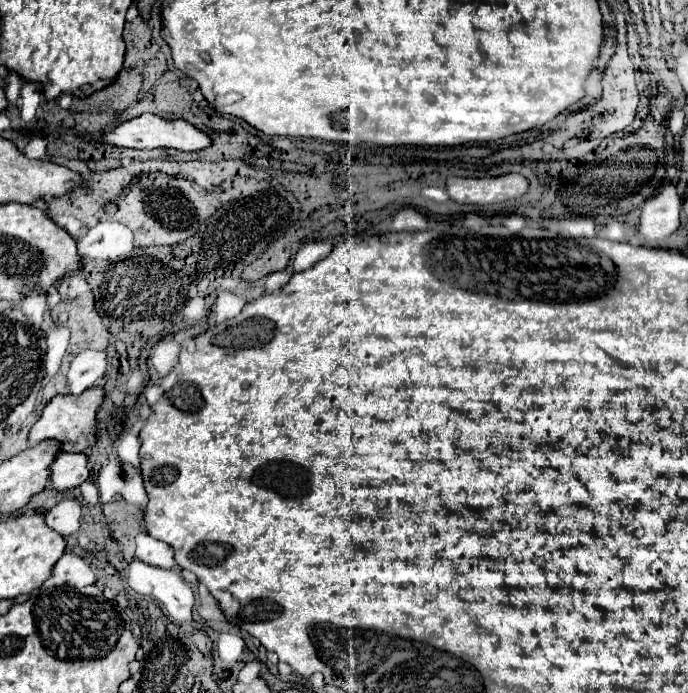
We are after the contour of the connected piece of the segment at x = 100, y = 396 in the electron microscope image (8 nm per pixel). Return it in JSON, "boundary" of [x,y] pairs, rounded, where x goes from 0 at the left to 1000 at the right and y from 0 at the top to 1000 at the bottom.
{"boundary":[[[145,557],[128,560],[113,571],[93,569],[93,571],[76,574],[67,583],[58,606],[44,620],[44,644],[52,644],[61,635],[78,632],[78,635],[90,638],[93,652],[122,652],[122,649],[128,649],[131,644],[137,644],[140,629],[142,629],[140,595],[148,586],[148,580],[151,580],[151,560],[145,560]]]}

